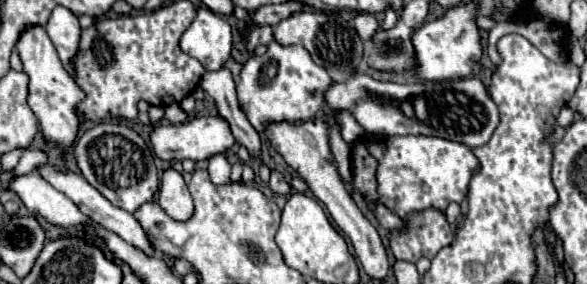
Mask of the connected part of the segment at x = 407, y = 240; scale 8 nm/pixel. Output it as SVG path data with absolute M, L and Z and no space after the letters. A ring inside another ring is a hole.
M428 208L416 214L408 214L404 216L404 222L408 222L408 230L400 230L400 234L388 232L390 250L396 260L418 262L422 256L434 258L454 239L442 210Z

